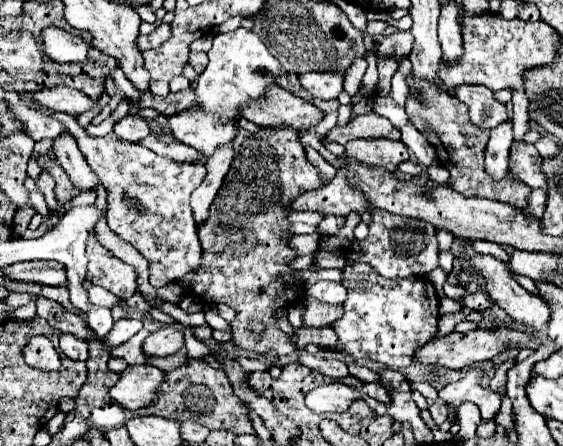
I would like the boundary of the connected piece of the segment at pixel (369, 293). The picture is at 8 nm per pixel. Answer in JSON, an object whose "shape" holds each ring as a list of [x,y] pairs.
{"shape":[[[347,264],[343,270],[343,286],[349,290],[349,298],[345,300],[343,308],[345,314],[337,322],[333,322],[333,328],[339,336],[339,350],[343,350],[349,356],[355,358],[369,358],[383,366],[389,366],[393,370],[407,368],[415,362],[415,352],[433,338],[437,332],[437,318],[439,318],[439,296],[433,288],[433,284],[425,278],[381,278],[371,266],[365,264]]]}

